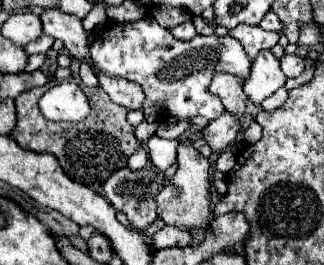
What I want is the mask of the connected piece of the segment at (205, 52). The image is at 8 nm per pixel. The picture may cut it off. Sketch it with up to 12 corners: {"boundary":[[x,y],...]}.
{"boundary":[[151,16],[97,32],[97,74],[141,84],[149,114],[225,111],[209,92],[253,62],[229,34],[173,38]]}

